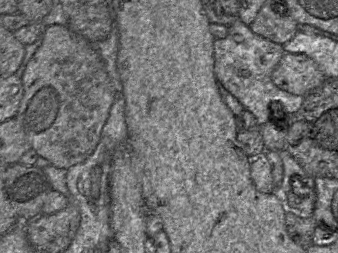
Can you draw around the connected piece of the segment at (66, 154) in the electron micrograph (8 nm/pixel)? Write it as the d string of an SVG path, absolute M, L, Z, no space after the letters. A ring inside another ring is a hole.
M68 26L45 27L41 46L22 76L23 97L16 115L31 148L51 165L68 169L85 161L95 150L116 92L98 52Z

